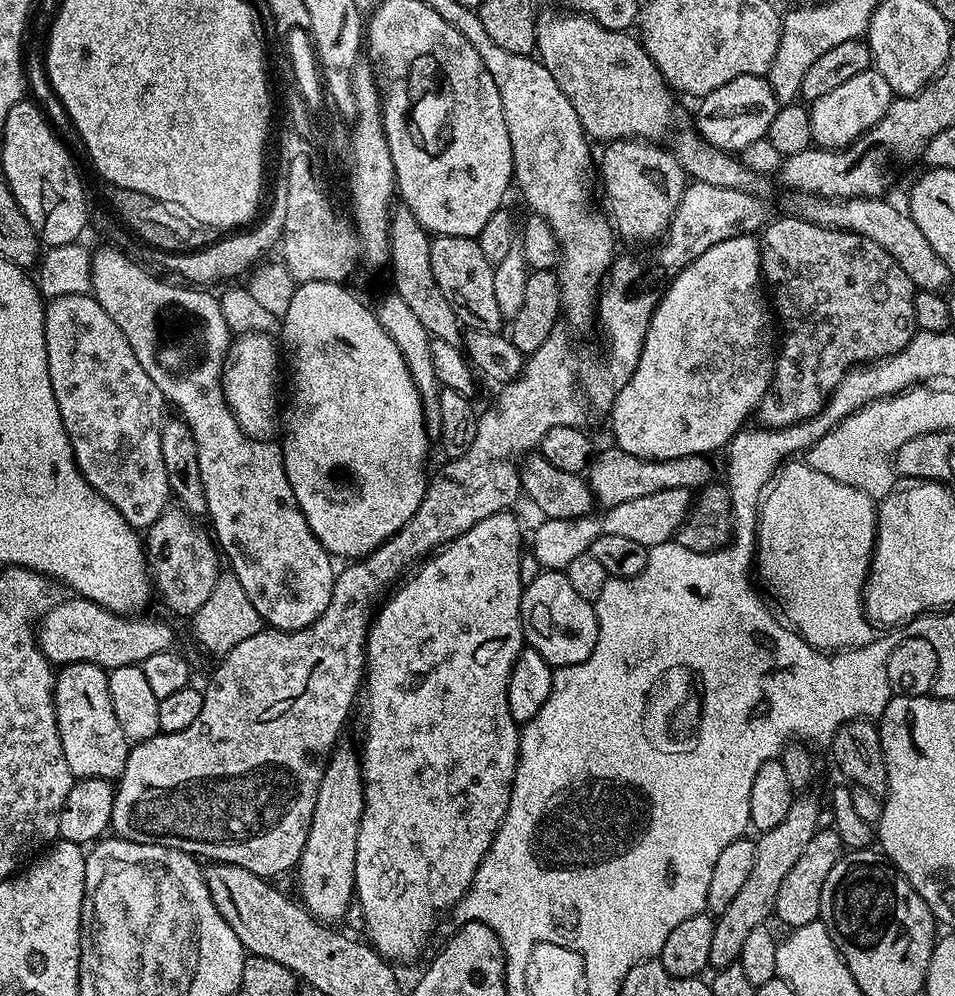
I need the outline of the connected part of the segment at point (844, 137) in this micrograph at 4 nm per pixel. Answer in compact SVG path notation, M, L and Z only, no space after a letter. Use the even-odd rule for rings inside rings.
M869 70L862 74L854 74L850 82L842 82L842 86L830 90L830 94L822 94L822 98L811 101L809 120L813 141L825 150L848 147L858 137L876 127L893 99L894 93L890 82L886 82L886 78L882 78L880 72Z

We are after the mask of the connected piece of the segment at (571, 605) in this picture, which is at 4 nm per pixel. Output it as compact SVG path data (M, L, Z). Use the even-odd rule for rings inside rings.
M541 570L534 582L523 585L520 617L525 641L550 662L575 662L590 658L598 642L598 618L593 601L582 598L582 594L570 586L567 571Z

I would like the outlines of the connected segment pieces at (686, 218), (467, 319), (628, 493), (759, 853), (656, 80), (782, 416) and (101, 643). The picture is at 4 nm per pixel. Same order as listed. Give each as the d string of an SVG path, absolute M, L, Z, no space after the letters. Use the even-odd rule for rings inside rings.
M689 183L678 202L678 210L674 210L674 218L668 223L668 231L659 243L647 250L637 251L640 252L637 256L617 255L608 269L598 297L598 321L608 343L604 360L600 356L576 352L571 338L563 330L552 332L550 338L538 346L538 350L527 353L520 377L503 385L499 389L500 397L492 408L479 413L476 437L474 442L470 442L470 450L448 460L440 476L427 481L418 510L414 510L410 522L406 522L400 532L395 532L369 556L349 563L345 572L344 569L337 571L330 606L322 610L313 624L293 632L264 626L254 635L242 638L242 642L238 642L238 646L230 649L217 663L220 665L213 670L208 685L203 685L202 711L191 726L177 732L160 732L154 738L141 740L129 747L124 772L114 788L116 797L111 831L121 840L177 848L208 862L242 866L265 878L277 878L283 872L291 873L299 864L306 846L306 834L310 834L310 822L318 798L322 768L319 763L316 765L312 756L319 752L327 753L337 743L335 740L339 738L352 712L352 703L355 700L357 703L362 688L368 630L374 615L372 596L383 597L417 562L433 555L441 546L449 544L478 522L509 511L513 507L511 504L521 499L520 466L525 457L539 449L542 438L546 438L547 432L554 430L554 426L580 426L585 423L584 404L580 401L576 380L598 411L607 413L611 409L618 389L630 382L638 366L652 315L660 305L661 289L690 262L694 262L694 258L706 254L710 246L726 238L763 229L770 220L764 203L761 197L746 190Z
M437 236L431 237L430 270L434 270L434 278L442 294L446 294L446 302L455 310L461 325L468 330L501 331L505 316L498 308L494 294L493 265L482 254L479 239L470 236Z
M609 446L604 453L593 459L586 472L586 479L592 487L592 495L597 505L604 504L605 509L618 506L622 502L630 502L630 498L642 498L646 494L658 494L658 490L674 490L675 488L687 488L699 490L713 479L712 464L707 455L683 456L673 460L643 460L634 454L626 454L621 448Z
M800 794L793 799L786 818L782 818L782 822L774 826L774 830L759 833L754 866L750 869L746 883L742 885L742 890L738 890L738 895L730 901L730 906L726 906L726 910L722 910L715 917L714 939L710 942L709 969L725 968L737 963L748 935L753 930L758 930L758 926L769 923L770 917L776 911L778 890L782 887L786 874L790 874L794 862L802 858L810 838L814 838L814 834L820 831L821 827L819 802L812 794Z
M541 9L536 18L536 49L538 59L546 66L546 70L554 77L554 82L558 84L558 88L570 99L571 106L574 107L575 113L578 114L579 121L582 122L585 132L593 141L611 142L614 140L650 140L653 142L659 141L664 135L668 127L672 124L672 96L674 97L673 89L670 87L664 75L658 70L658 66L648 56L648 51L644 49L644 45L640 43L635 35L629 34L627 31L615 32L606 26L602 26L597 20L585 13L578 13L574 10L544 10Z
M791 215L784 216L781 220L773 219L763 229L762 235L759 237L762 280L766 288L768 284L769 290L776 295L774 312L778 317L778 324L784 327L784 349L779 349L776 358L776 373L772 376L772 385L762 398L758 409L759 423L773 428L788 428L791 424L801 423L807 417L819 415L822 402L827 401L828 397L832 395L832 391L840 385L842 378L850 369L883 360L885 356L898 354L898 350L905 348L916 337L918 331L914 318L914 298L918 289L910 282L910 278L906 278L906 270L902 270L902 266L898 266L898 262L894 262L894 258L890 254L886 254L886 250L882 250L882 246L878 246L878 242L870 242L870 238L866 238L862 234L843 232L841 228L818 226L814 222L800 219L799 215Z
M73 595L72 600L64 600L53 603L48 611L44 613L35 629L36 643L39 644L42 654L53 665L63 666L66 664L93 664L105 670L130 666L131 664L143 665L150 654L167 652L173 647L176 636L172 633L172 628L164 620L155 620L148 614L121 614L111 612L102 606L95 604L93 600L88 600L84 596Z

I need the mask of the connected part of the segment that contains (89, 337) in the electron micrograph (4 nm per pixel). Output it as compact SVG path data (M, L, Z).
M79 292L51 297L44 306L44 337L54 402L58 402L58 414L80 473L132 528L148 529L170 504L168 475L166 466L162 466L160 428L166 419L162 390L150 382L150 374L142 370L138 358L134 358L134 350L130 350L130 342L126 342L126 334L118 330L114 318L102 310L91 294Z

